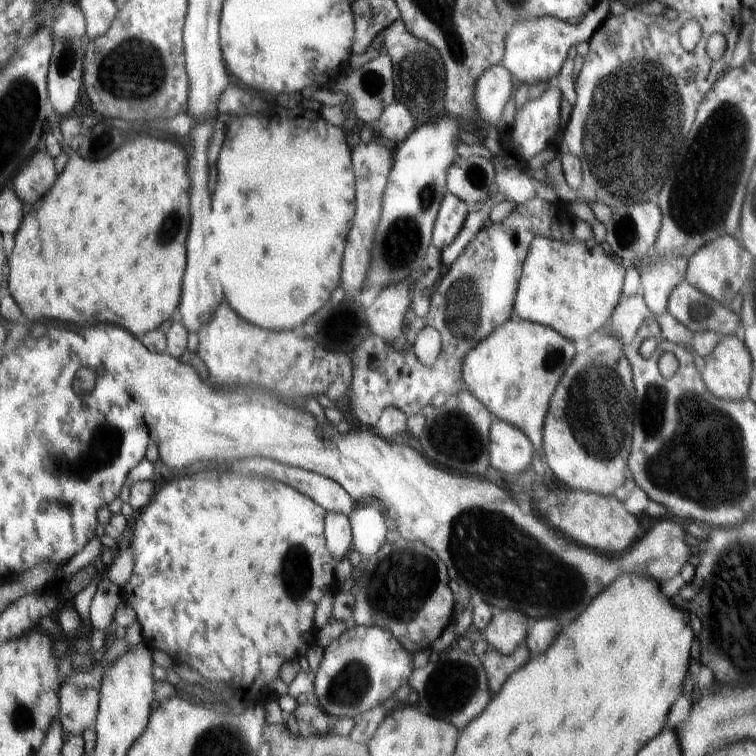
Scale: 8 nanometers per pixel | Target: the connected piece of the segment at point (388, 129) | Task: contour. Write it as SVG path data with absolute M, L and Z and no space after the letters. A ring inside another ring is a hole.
M390 104L375 123L376 130L383 137L383 140L392 140L393 146L404 141L410 128L414 130L414 116L408 114L408 108L404 104ZM400 138L400 142L396 142Z

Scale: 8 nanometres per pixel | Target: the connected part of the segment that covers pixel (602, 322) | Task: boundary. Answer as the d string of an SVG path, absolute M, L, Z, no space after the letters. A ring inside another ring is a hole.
M536 235L528 248L522 270L513 313L524 320L552 328L572 342L594 339L605 327L619 304L625 280L625 267L622 262L610 258L595 240L588 243L576 240L564 243Z

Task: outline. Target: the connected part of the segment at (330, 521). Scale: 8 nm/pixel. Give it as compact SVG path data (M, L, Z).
M327 512L324 522L324 538L332 560L340 562L347 558L352 547L352 530L348 517L336 512Z

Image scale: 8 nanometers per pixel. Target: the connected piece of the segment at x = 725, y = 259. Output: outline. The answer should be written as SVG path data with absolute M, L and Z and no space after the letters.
M725 235L720 236L715 242L704 244L687 259L685 280L698 291L731 308L742 299L748 280L752 278L752 272L754 262L750 252L744 250L738 240Z

